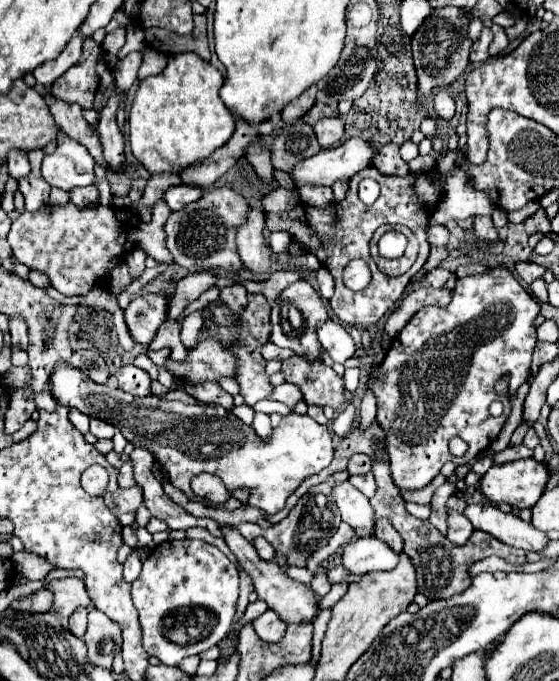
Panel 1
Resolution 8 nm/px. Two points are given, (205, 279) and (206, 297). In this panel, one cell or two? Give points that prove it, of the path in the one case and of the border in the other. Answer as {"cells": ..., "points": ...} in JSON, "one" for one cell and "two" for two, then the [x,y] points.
{"cells":"two","points":[[176,320],[190,303],[198,299],[206,290],[215,286]]}

